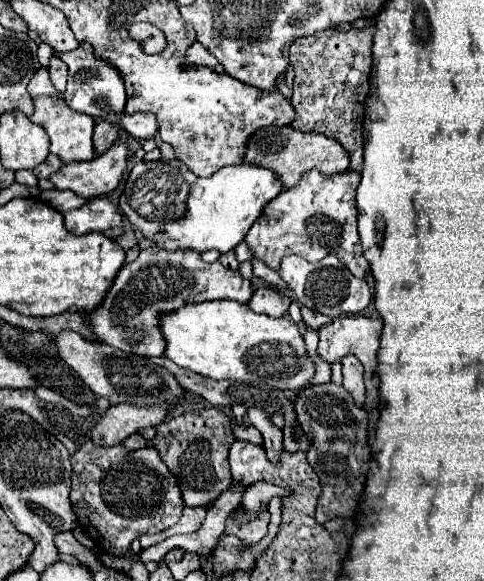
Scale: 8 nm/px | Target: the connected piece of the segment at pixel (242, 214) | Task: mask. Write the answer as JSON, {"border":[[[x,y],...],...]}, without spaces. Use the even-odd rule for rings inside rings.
{"border":[[[179,160],[139,162],[133,166],[125,182],[125,190],[119,196],[119,210],[143,234],[143,238],[151,240],[155,246],[165,248],[169,252],[175,252],[175,250],[195,250],[199,254],[207,250],[229,252],[239,242],[243,242],[245,234],[259,218],[263,206],[269,200],[273,200],[281,190],[283,190],[283,184],[269,168],[259,168],[251,164],[225,166],[209,178],[199,178]]]}

